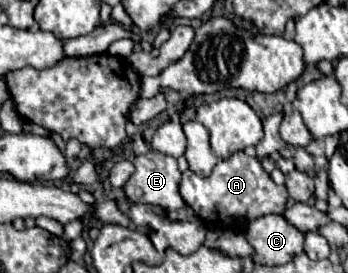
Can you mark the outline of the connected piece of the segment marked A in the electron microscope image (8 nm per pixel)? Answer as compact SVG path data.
M236 152L230 158L220 160L214 166L212 174L206 178L200 178L192 170L186 170L180 180L180 194L206 228L238 228L240 224L256 220L260 216L284 212L288 200L286 186L274 184L270 174L262 168L260 160L246 156L244 152Z

